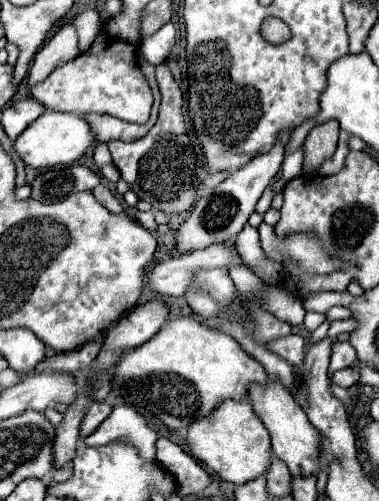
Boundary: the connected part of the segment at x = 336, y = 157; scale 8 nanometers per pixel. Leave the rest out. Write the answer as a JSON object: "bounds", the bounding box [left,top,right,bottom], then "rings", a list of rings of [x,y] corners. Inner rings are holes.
{"bounds":[322,132,349,176],"rings":[[[341,132],[339,136],[339,141],[337,144],[336,151],[331,159],[324,162],[324,170],[322,169],[322,176],[330,176],[337,174],[344,165],[347,154],[349,153],[349,148],[347,148],[347,140],[349,140],[349,134]]]}

